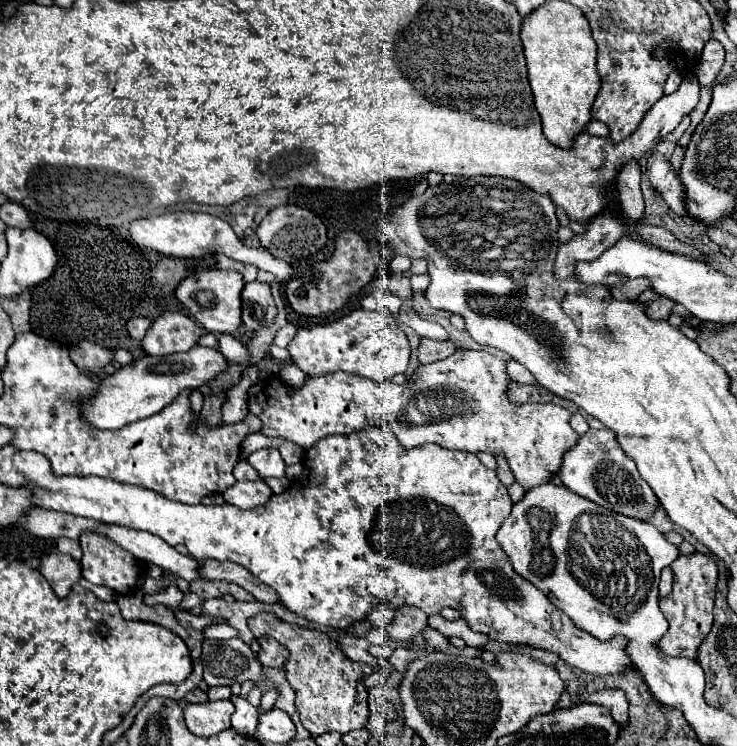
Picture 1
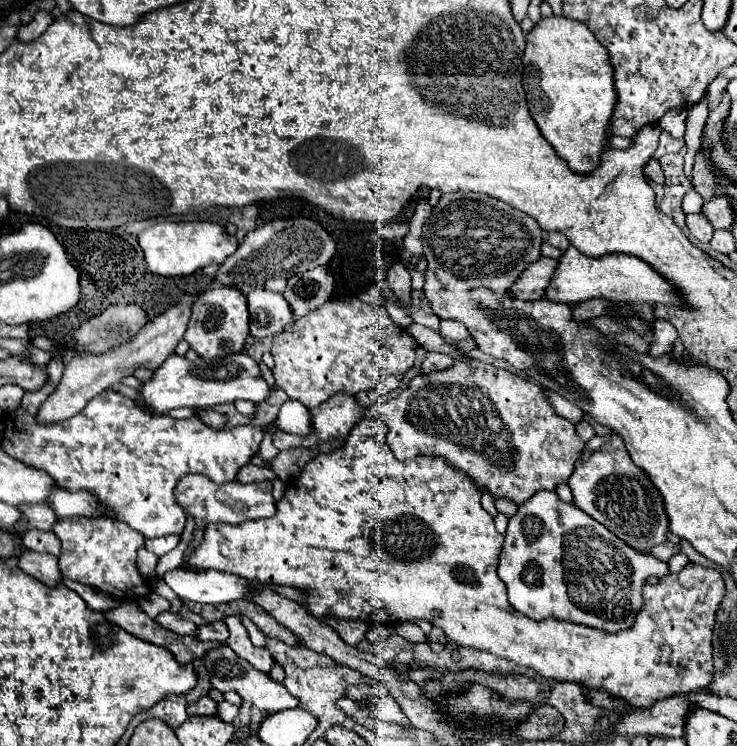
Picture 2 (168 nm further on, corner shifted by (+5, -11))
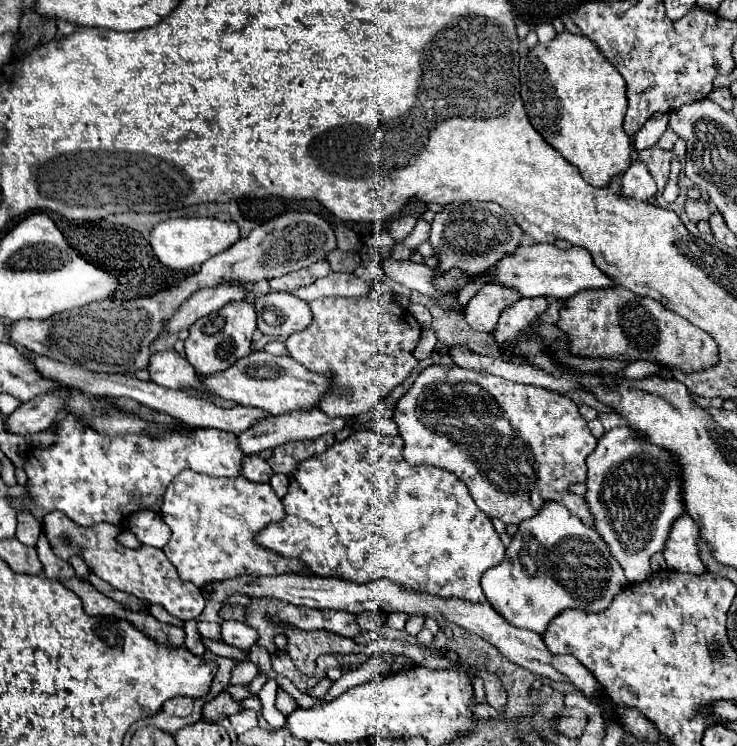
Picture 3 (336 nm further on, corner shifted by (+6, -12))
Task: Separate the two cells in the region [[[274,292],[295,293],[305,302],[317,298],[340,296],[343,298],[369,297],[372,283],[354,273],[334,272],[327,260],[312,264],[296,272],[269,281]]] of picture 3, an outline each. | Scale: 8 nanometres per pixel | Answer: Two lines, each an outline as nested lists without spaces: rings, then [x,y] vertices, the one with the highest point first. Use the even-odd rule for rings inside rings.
[[[322,260],[321,262],[312,264],[308,268],[273,278],[269,281],[269,284],[271,290],[274,292],[294,293],[296,289],[311,285],[313,282],[319,280],[319,278],[325,278],[332,273],[333,269],[331,265],[329,265],[327,260]]]
[[[334,272],[325,278],[313,282],[311,285],[294,291],[305,302],[312,302],[317,298],[340,296],[343,298],[369,297],[372,283],[355,276],[354,273]]]

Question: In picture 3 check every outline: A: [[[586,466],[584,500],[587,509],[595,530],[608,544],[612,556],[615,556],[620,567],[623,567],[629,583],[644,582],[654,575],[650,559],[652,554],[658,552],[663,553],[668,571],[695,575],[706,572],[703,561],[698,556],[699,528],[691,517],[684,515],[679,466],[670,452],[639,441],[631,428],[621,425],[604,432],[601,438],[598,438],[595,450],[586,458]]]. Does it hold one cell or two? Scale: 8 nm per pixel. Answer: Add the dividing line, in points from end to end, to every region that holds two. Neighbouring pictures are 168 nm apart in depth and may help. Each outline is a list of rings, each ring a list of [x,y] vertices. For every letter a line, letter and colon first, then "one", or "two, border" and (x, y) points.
A: two, border (683, 515), (672, 524), (668, 538), (664, 543), (663, 552)

